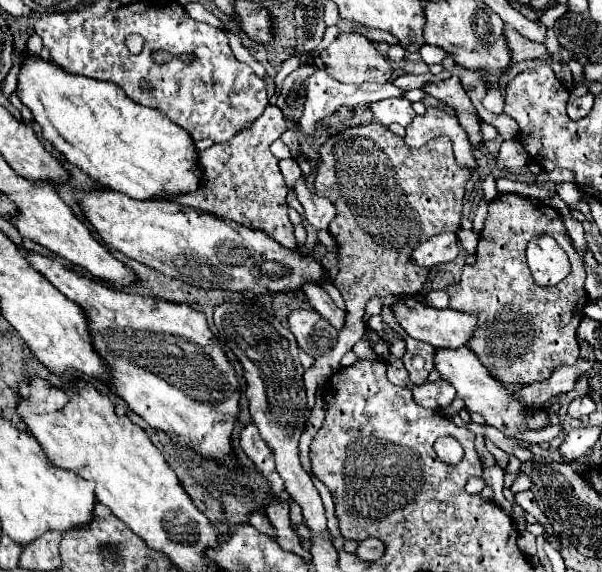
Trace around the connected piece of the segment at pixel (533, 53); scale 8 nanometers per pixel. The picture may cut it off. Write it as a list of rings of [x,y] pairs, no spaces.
[[[505,24],[505,36],[509,36],[509,46],[513,46],[513,62],[525,62],[525,60],[537,60],[547,54],[545,44],[533,42],[525,36],[521,36],[513,26]]]

